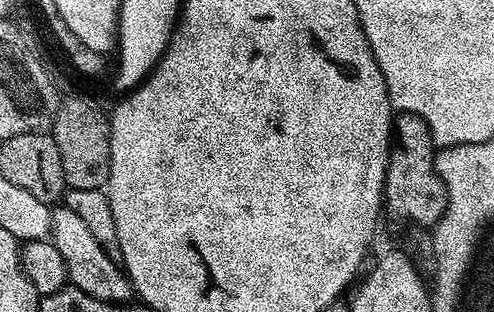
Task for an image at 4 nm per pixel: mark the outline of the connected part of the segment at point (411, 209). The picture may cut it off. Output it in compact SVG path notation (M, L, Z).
M395 113L394 124L390 127L390 163L386 169L386 193L384 195L385 213L390 213L398 222L407 222L407 227L433 228L437 226L446 210L446 186L434 167L436 147L432 132L424 120L415 114Z

